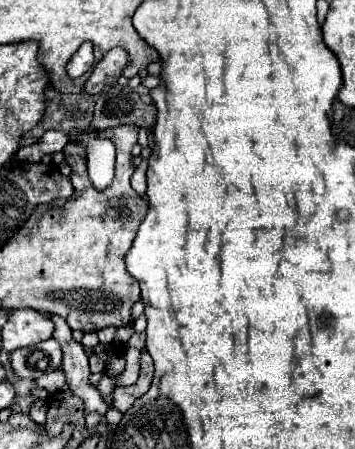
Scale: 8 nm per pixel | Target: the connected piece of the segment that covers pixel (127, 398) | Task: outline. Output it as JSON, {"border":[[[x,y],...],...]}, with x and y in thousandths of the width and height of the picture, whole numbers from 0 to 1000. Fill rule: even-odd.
{"border":[[[400,780],[400,802],[394,802],[394,842],[369,860],[338,860],[321,869],[321,909],[338,918],[355,918],[394,882],[411,878],[411,869],[428,855],[428,837],[434,837],[434,815],[428,815],[428,797],[411,780]]]}

